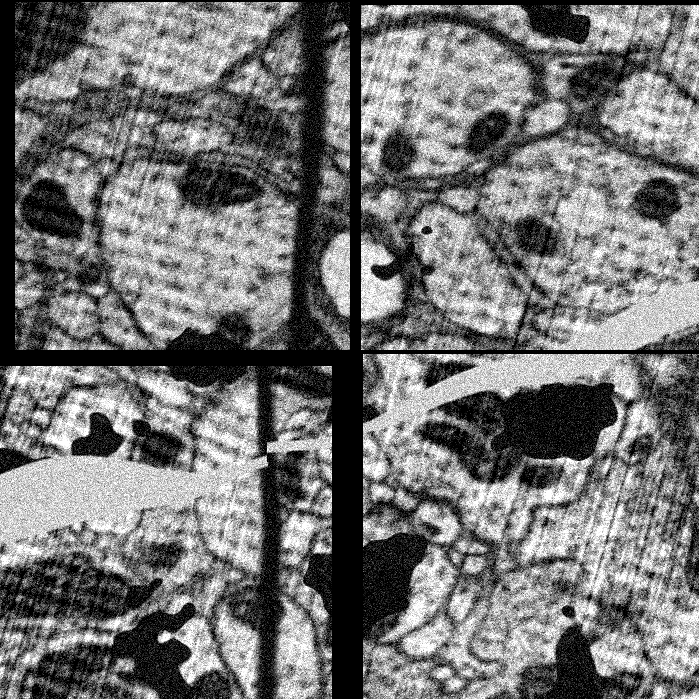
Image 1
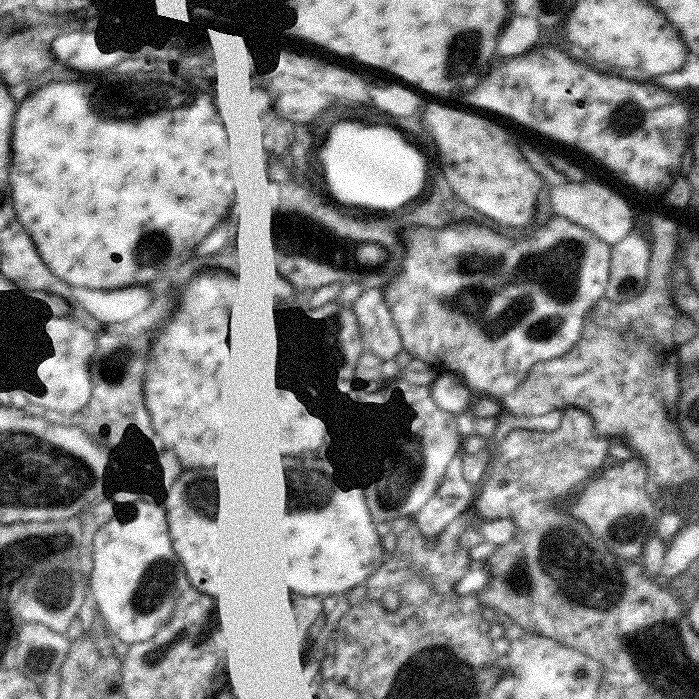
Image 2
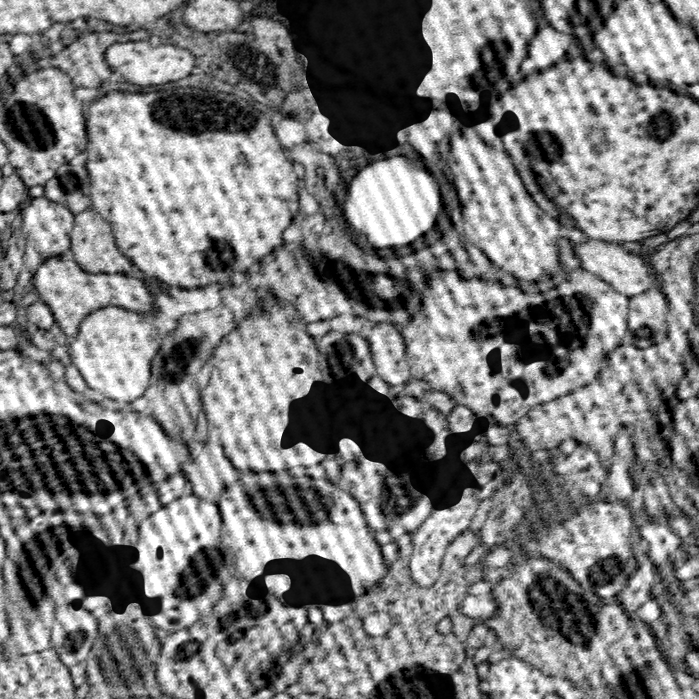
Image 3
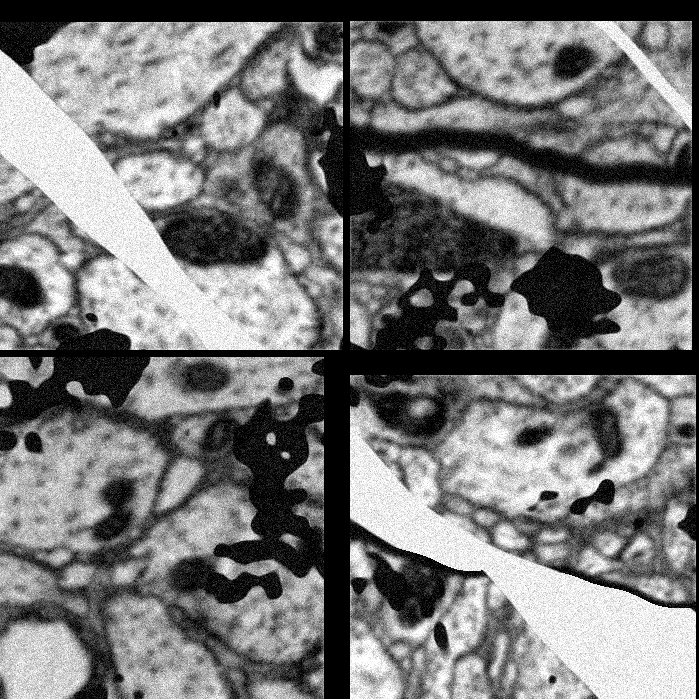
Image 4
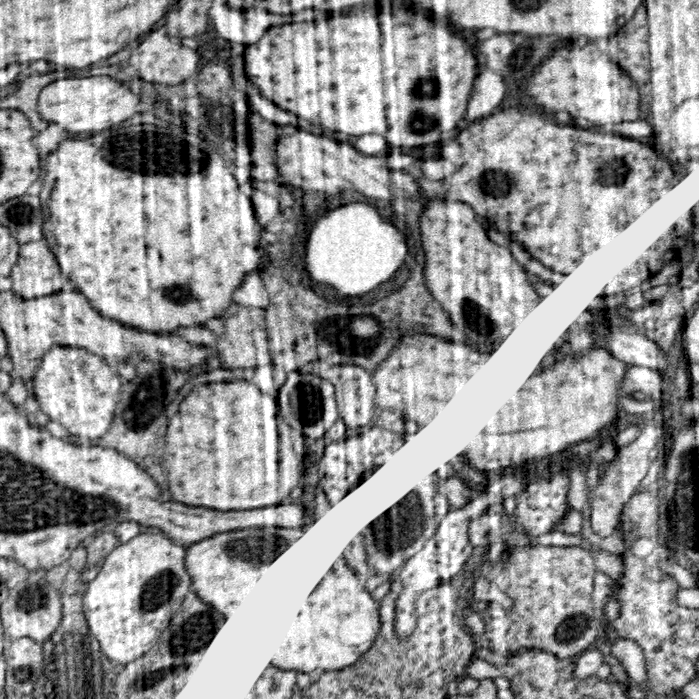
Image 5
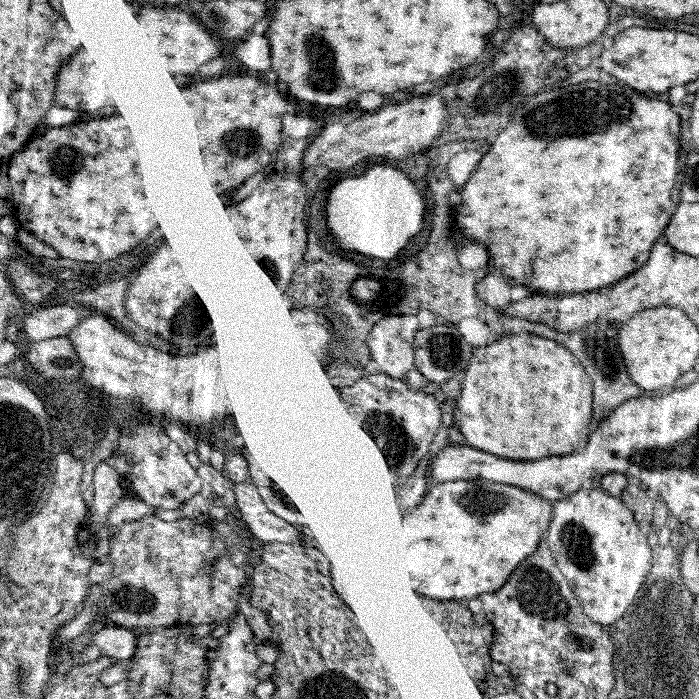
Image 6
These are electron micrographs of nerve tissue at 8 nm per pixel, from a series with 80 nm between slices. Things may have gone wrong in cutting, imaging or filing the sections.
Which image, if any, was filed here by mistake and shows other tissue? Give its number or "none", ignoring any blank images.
none

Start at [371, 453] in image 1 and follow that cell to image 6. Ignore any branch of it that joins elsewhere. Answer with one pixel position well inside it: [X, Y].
[389, 344]

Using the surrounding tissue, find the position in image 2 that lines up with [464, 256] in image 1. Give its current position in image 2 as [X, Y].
[471, 134]

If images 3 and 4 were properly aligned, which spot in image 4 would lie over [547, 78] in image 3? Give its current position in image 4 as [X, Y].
[190, 504]

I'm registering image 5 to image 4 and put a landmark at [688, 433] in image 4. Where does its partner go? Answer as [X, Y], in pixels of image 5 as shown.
[628, 396]

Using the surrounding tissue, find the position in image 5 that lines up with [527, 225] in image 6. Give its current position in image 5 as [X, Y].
[206, 266]

